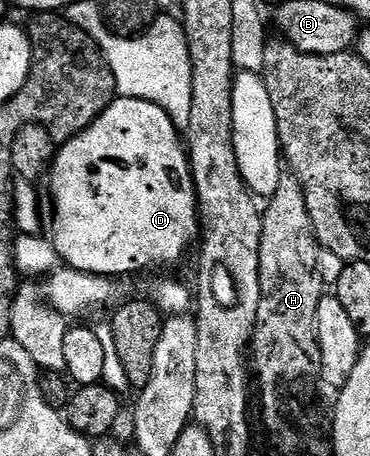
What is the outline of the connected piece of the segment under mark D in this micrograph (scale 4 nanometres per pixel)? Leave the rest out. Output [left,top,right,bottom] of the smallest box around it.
[48,96,200,278]

